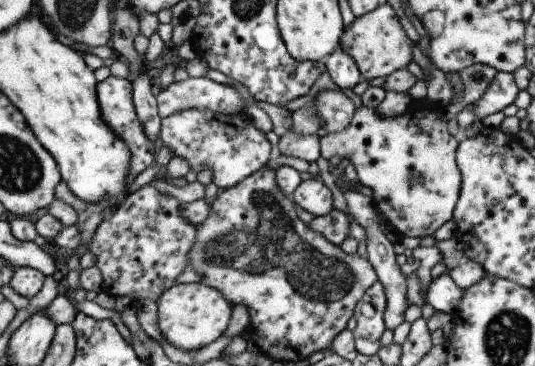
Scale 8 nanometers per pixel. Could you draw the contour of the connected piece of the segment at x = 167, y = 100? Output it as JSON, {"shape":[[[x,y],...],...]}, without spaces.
{"shape":[[[206,76],[172,82],[155,96],[161,119],[190,108],[204,108],[221,114],[243,114],[246,101],[229,85],[214,83]]]}

